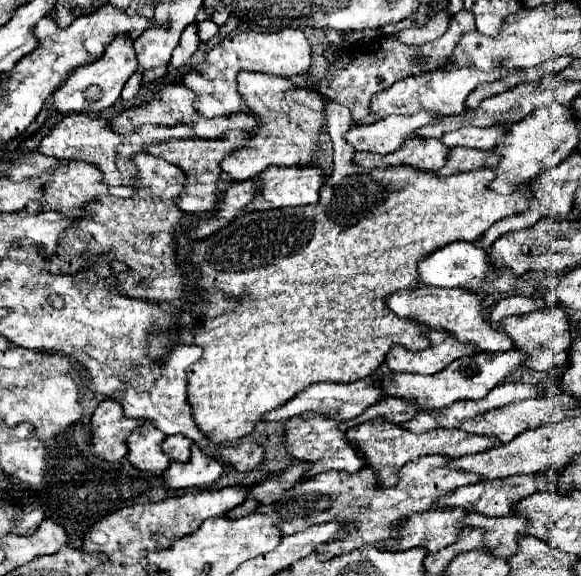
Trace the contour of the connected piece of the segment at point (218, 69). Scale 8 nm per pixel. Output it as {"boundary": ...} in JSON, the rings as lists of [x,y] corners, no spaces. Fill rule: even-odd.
{"boundary":[[[285,28],[277,32],[237,32],[233,36],[227,36],[221,40],[213,50],[205,54],[205,60],[187,70],[181,76],[181,84],[195,92],[195,108],[207,116],[229,116],[237,112],[249,112],[245,102],[241,100],[237,92],[237,74],[241,70],[251,72],[265,72],[275,76],[301,76],[307,74],[311,64],[311,46],[307,42],[307,36],[301,30]]]}

